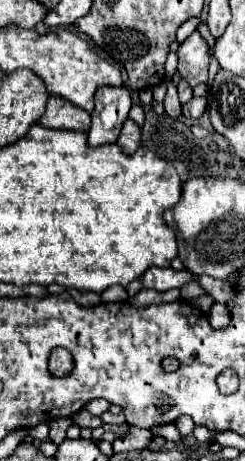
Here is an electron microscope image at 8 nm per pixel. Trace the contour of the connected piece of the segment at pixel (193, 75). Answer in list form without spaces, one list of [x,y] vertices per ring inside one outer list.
[[[192,32],[178,48],[178,74],[194,88],[208,80],[210,48],[200,32]]]

